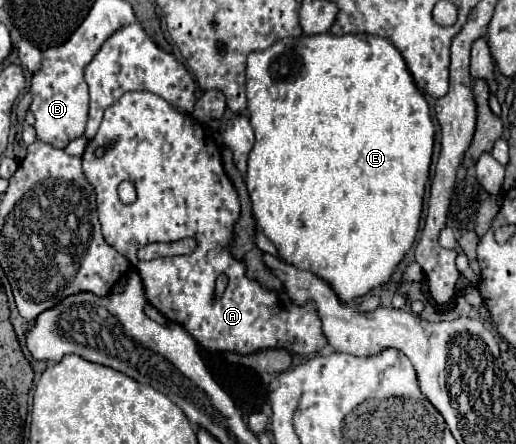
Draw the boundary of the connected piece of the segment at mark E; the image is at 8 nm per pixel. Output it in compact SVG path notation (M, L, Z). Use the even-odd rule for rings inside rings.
M303 34L299 38L283 38L275 42L271 48L263 52L251 52L247 58L247 102L249 102L249 120L255 130L255 146L249 152L249 166L245 184L253 204L253 216L263 234L275 244L281 258L297 266L299 270L309 270L329 282L337 296L343 302L351 302L355 298L365 296L369 290L385 284L395 270L395 266L403 260L407 250L413 246L419 230L421 208L425 184L429 182L431 154L433 154L433 138L435 124L429 114L429 104L423 92L417 88L401 52L381 36L373 34Z

